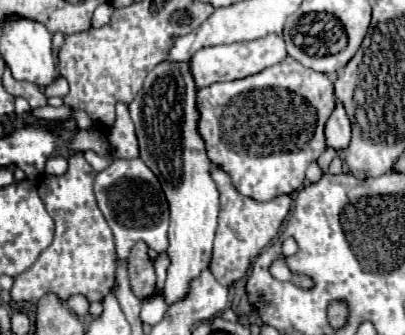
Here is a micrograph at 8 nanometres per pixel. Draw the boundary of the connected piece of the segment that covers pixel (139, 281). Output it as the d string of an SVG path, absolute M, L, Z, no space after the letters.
M137 243L133 245L129 257L129 277L131 277L131 289L135 293L137 299L145 301L151 299L155 295L155 283L157 283L157 275L153 269L153 263L147 255L147 245L145 243Z

